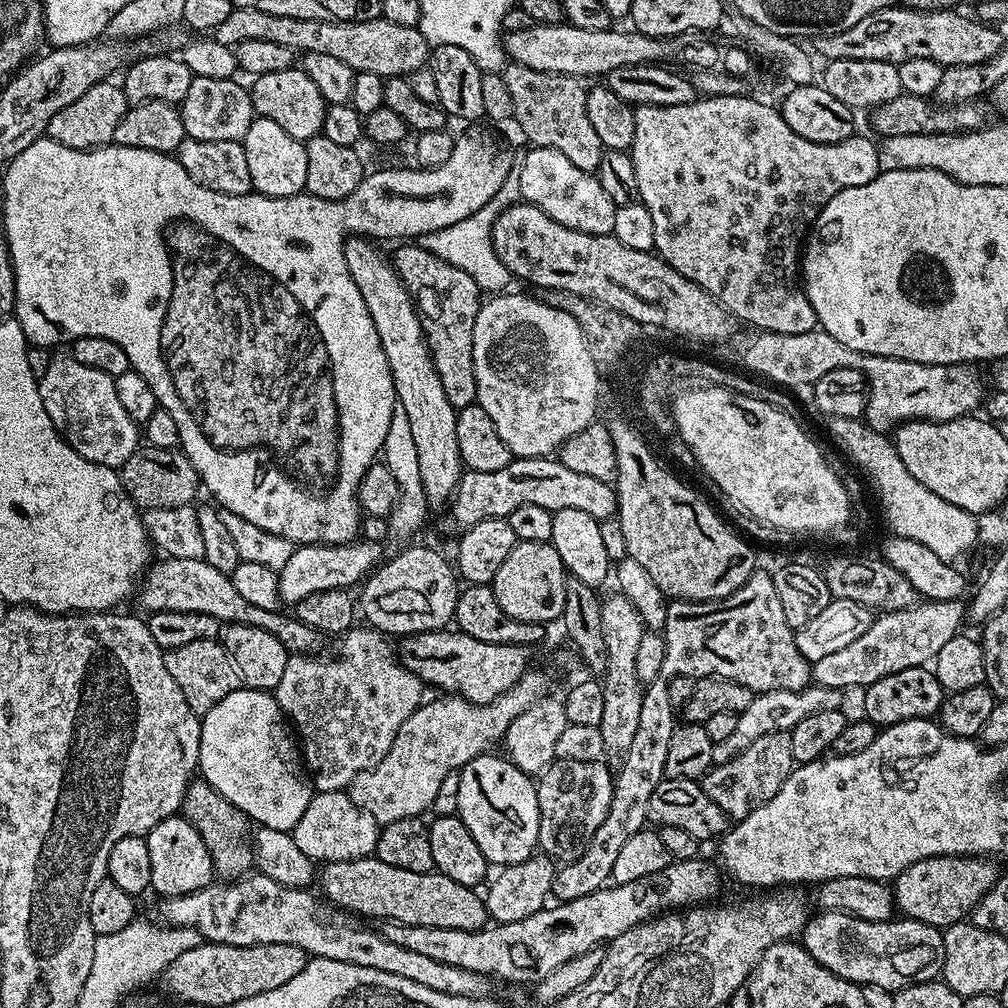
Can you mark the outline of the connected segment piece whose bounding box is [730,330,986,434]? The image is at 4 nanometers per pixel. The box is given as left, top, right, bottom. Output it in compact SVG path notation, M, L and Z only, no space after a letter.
M763 330L744 331L748 332L741 336L739 333L730 344L740 359L739 367L773 385L795 390L799 384L815 384L822 374L830 374L830 370L849 368L862 373L868 379L868 405L863 419L876 432L891 433L905 420L953 420L967 416L981 407L986 396L984 384L972 366L919 364L902 358L868 356L842 346L838 338L823 330L785 336Z

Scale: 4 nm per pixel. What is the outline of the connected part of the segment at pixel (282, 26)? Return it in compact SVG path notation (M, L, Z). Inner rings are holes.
M233 7L232 12L218 26L214 39L229 46L251 40L278 42L297 54L313 52L330 54L346 62L353 72L369 72L385 78L393 76L409 77L419 68L425 67L430 60L428 39L420 33L419 27L394 26L394 22L379 20L315 20L314 18L290 18L278 14L266 14L266 10Z

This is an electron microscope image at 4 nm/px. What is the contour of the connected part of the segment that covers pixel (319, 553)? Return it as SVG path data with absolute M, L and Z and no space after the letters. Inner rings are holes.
M357 538L351 544L302 544L293 547L286 566L282 566L279 573L281 601L285 605L295 606L302 602L302 598L318 594L318 590L355 589L381 563L380 550L379 543L363 538Z

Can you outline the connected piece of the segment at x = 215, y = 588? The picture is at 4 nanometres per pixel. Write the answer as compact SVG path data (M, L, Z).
M169 556L160 558L155 564L156 561L145 571L138 588L140 604L145 608L145 613L178 610L210 614L210 618L218 618L224 624L258 626L258 630L266 630L266 634L274 634L274 638L278 638L278 642L286 646L289 654L306 656L321 651L322 634L314 630L314 626L306 626L306 622L302 622L295 614L284 616L283 611L262 610L259 606L246 602L246 598L242 598L242 594L234 590L232 577L222 574L222 570L214 570L214 566L210 566L205 560Z

